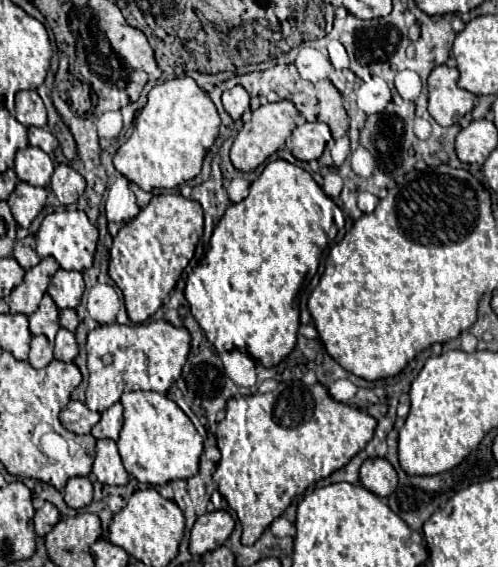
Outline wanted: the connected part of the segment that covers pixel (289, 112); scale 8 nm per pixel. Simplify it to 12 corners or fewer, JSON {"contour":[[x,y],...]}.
{"contour":[[291,101],[261,105],[231,147],[243,173],[255,171],[297,127]]}

